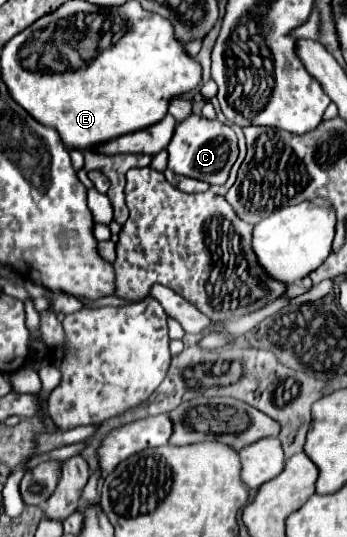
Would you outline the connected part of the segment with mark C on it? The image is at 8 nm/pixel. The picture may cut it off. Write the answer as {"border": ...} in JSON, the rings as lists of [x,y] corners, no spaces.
{"border":[[[190,115],[176,125],[174,137],[168,145],[168,153],[168,169],[176,171],[178,175],[200,179],[210,185],[224,185],[234,161],[238,159],[236,133],[232,131],[232,127],[220,123],[218,119],[210,121],[206,117]]]}

